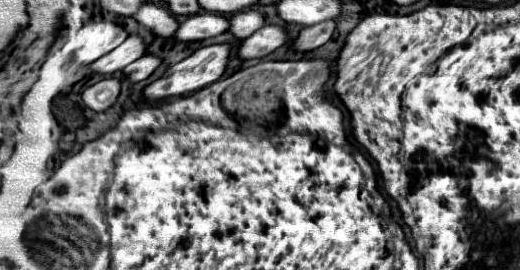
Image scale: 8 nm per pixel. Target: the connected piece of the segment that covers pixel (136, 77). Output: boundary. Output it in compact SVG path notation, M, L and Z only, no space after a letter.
M144 54L142 58L134 60L132 64L128 64L122 72L130 82L142 82L146 80L156 68L160 66L160 58L152 56L152 54Z

